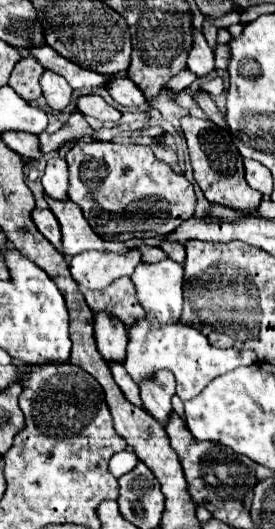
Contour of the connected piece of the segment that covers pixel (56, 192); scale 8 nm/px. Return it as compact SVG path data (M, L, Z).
M51 158L47 162L45 174L41 178L43 188L47 192L47 196L51 196L53 200L67 200L67 162L63 158Z

